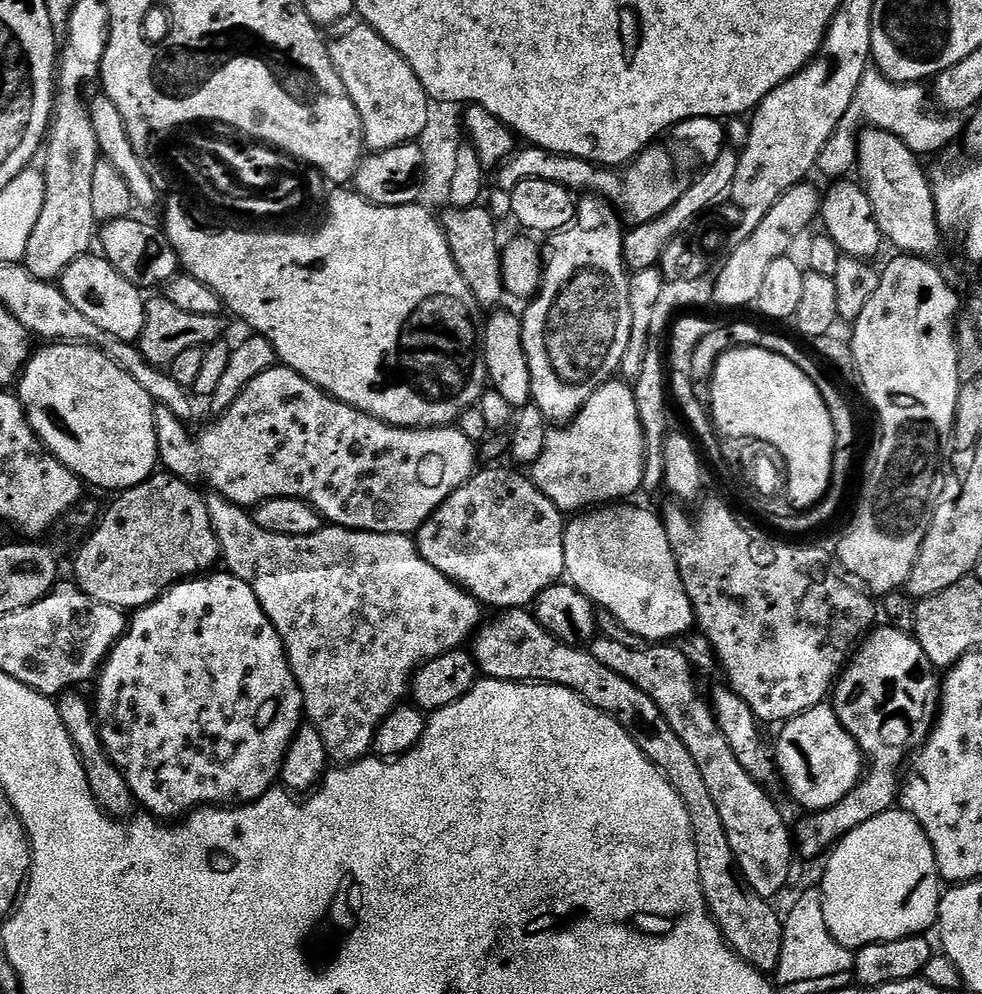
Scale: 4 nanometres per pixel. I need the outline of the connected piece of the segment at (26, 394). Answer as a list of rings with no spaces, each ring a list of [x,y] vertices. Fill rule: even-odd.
[[[52,342],[47,346],[40,348],[29,355],[19,377],[20,392],[18,391],[18,399],[24,407],[24,413],[28,419],[28,425],[34,430],[34,434],[40,439],[44,447],[51,452],[52,456],[58,462],[65,464],[75,476],[81,481],[84,480],[88,484],[93,484],[96,488],[105,488],[111,494],[119,494],[128,491],[129,488],[138,486],[142,482],[146,482],[158,468],[160,459],[160,451],[158,450],[158,434],[156,433],[156,423],[154,422],[154,414],[157,410],[157,403],[152,400],[141,384],[129,375],[126,369],[118,366],[104,352],[98,348],[93,348],[91,344],[82,344],[79,342]]]

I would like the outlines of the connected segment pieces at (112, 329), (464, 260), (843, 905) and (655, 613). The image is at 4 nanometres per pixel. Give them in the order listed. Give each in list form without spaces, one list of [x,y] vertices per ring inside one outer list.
[[[85,254],[70,262],[60,275],[58,287],[64,291],[66,298],[70,298],[75,309],[80,310],[94,326],[98,326],[98,330],[104,330],[114,338],[139,341],[144,329],[145,293],[122,278],[122,274],[118,274],[118,270],[114,270],[112,263],[104,259],[103,255],[92,255]]]
[[[484,206],[449,207],[447,211],[448,213],[442,216],[442,227],[452,251],[452,258],[462,278],[466,278],[468,288],[480,303],[481,309],[495,309],[499,305],[496,303],[506,296],[501,273],[502,244],[496,241],[496,220]]]
[[[889,810],[878,814],[878,818],[870,818],[870,822],[862,822],[862,826],[850,830],[850,834],[840,839],[840,843],[831,849],[827,860],[828,869],[824,872],[824,881],[818,884],[823,893],[822,912],[830,934],[844,948],[859,950],[867,944],[919,936],[927,933],[931,924],[933,927],[937,923],[942,881],[936,865],[934,846],[926,830],[922,830],[920,823],[909,812]]]
[[[617,502],[573,515],[564,530],[564,549],[567,583],[587,596],[597,609],[608,612],[626,626],[626,630],[634,630],[634,634],[649,642],[672,642],[675,636],[694,628],[692,603],[676,566],[667,527],[650,509],[635,508],[632,502]]]

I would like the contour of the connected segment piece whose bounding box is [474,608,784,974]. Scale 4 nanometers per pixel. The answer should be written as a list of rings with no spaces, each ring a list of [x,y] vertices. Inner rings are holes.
[[[513,608],[497,616],[500,617],[489,628],[481,627],[475,637],[474,659],[477,669],[489,680],[560,684],[579,694],[600,712],[616,717],[617,722],[632,735],[644,757],[667,776],[670,786],[674,786],[682,798],[686,814],[690,814],[702,894],[708,904],[708,911],[720,928],[724,943],[757,972],[775,973],[783,944],[784,926],[781,917],[776,917],[775,910],[768,905],[771,903],[765,897],[757,896],[746,887],[730,850],[730,838],[726,826],[722,826],[718,806],[714,806],[714,798],[710,798],[710,789],[706,787],[706,781],[702,779],[694,758],[690,758],[690,750],[682,746],[682,738],[674,734],[662,710],[658,710],[658,706],[654,706],[652,699],[642,694],[634,682],[626,682],[622,674],[614,674],[614,670],[602,666],[602,662],[598,662],[590,650],[571,648],[555,640],[537,623],[531,611]]]

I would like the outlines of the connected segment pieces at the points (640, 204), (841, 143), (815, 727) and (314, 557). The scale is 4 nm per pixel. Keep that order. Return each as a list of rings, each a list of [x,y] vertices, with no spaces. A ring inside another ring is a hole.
[[[524,146],[524,149],[521,147],[495,175],[497,174],[496,180],[504,190],[511,190],[524,179],[544,179],[569,190],[585,188],[588,191],[585,193],[595,194],[606,200],[625,225],[635,226],[666,214],[682,197],[686,187],[685,181],[676,180],[676,164],[672,161],[671,154],[664,148],[656,147],[660,146],[645,148],[635,160],[617,170],[612,166],[593,164],[592,161],[577,156],[548,152],[545,148],[535,146]]]
[[[869,66],[862,74],[862,82],[858,84],[854,102],[850,102],[850,110],[846,110],[834,134],[830,134],[830,142],[822,146],[822,154],[818,154],[816,159],[815,171],[824,176],[832,176],[831,178],[847,177],[848,171],[856,168],[856,141],[867,128],[877,128],[894,134],[894,138],[901,140],[910,151],[921,158],[950,147],[955,140],[957,143],[964,135],[965,121],[959,115],[937,110],[935,107],[928,108],[930,92],[924,88],[927,87],[923,83],[896,84],[886,78],[879,68]]]
[[[831,703],[819,704],[798,714],[793,720],[783,721],[780,730],[780,737],[776,740],[776,752],[774,748],[774,764],[782,780],[784,776],[785,782],[788,783],[788,788],[797,802],[802,807],[808,808],[804,810],[832,808],[838,802],[842,802],[842,798],[846,798],[846,794],[850,794],[850,790],[854,790],[854,786],[860,783],[862,779],[861,750],[856,745],[855,738],[842,726],[835,707]]]
[[[219,494],[207,497],[208,514],[212,529],[216,532],[216,538],[220,543],[222,564],[233,576],[242,578],[254,590],[262,610],[270,618],[274,630],[284,643],[284,653],[288,656],[288,665],[294,674],[294,678],[300,687],[300,693],[304,699],[303,715],[307,723],[318,734],[322,734],[322,746],[326,746],[329,761],[337,765],[355,764],[357,760],[363,760],[373,751],[376,743],[376,731],[380,724],[391,712],[405,703],[410,692],[412,677],[416,675],[417,668],[428,660],[438,658],[447,652],[455,652],[481,627],[480,611],[482,605],[475,596],[464,591],[460,585],[455,584],[446,574],[434,570],[430,562],[416,549],[415,539],[408,534],[386,534],[385,532],[358,532],[355,528],[342,528],[339,526],[321,526],[314,534],[305,536],[286,536],[274,534],[262,530],[262,526],[256,524],[255,519],[239,504],[231,504],[228,499]]]

